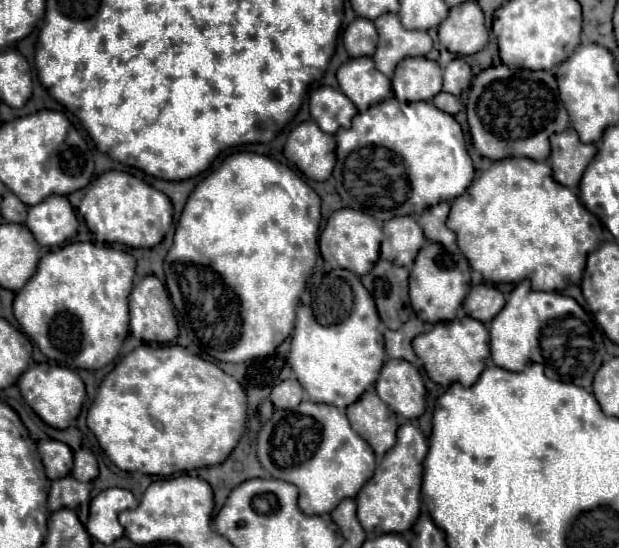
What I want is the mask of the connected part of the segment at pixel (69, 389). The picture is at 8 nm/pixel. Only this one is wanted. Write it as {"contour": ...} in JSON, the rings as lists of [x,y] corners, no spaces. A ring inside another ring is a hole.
{"contour":[[[37,363],[35,367],[27,369],[21,377],[19,377],[19,389],[21,395],[25,399],[25,403],[51,427],[55,429],[67,429],[69,423],[81,413],[83,401],[85,401],[85,383],[81,381],[81,377],[67,369],[67,367],[59,367],[59,365],[51,365],[51,363]]]}

